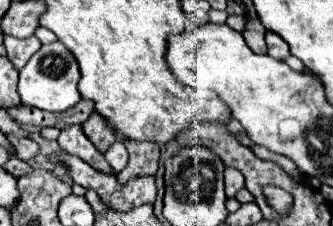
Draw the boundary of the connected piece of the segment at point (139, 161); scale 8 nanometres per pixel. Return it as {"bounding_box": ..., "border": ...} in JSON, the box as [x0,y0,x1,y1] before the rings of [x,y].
{"bounding_box":[117,141,159,185],"border":[[[125,141],[125,147],[129,151],[129,163],[121,173],[117,173],[117,181],[121,185],[137,177],[145,177],[145,175],[153,177],[157,173],[157,167],[159,167],[157,145],[153,145],[151,141]]]}

